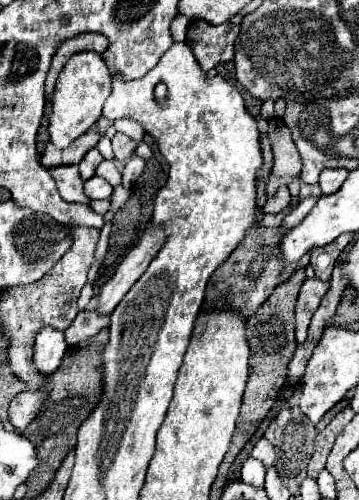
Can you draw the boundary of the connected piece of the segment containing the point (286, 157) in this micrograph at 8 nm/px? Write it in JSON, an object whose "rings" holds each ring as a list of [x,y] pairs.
{"rings":[[[271,119],[269,121],[269,133],[267,133],[271,147],[273,147],[273,155],[275,155],[275,163],[273,163],[273,171],[271,177],[267,181],[267,193],[275,193],[279,187],[289,185],[295,177],[299,177],[301,173],[301,159],[299,159],[299,151],[291,139],[291,131],[287,129],[287,125],[281,119]]]}

